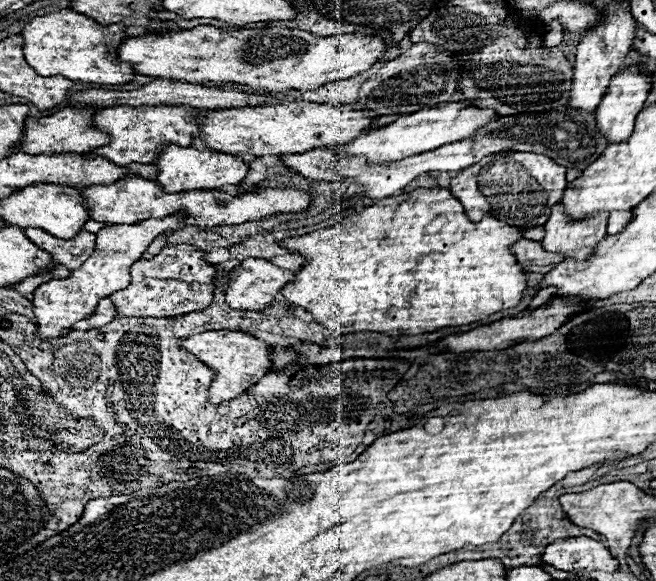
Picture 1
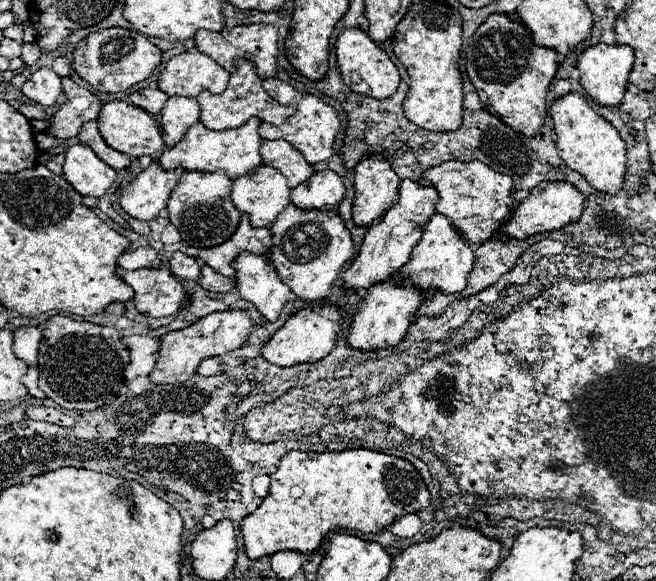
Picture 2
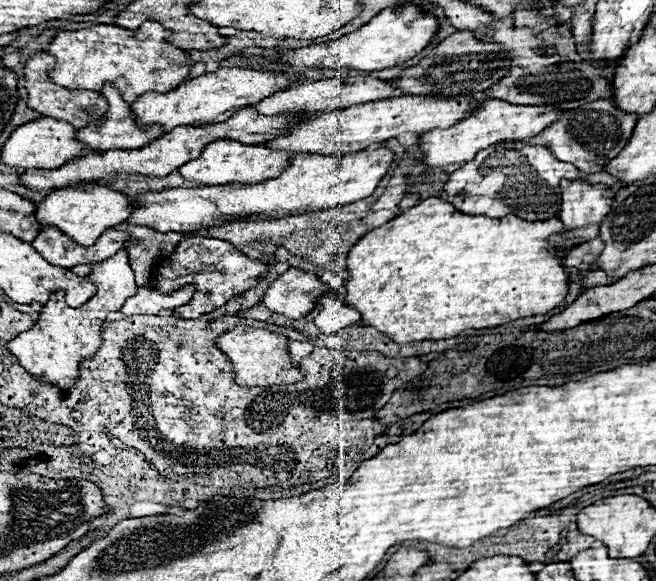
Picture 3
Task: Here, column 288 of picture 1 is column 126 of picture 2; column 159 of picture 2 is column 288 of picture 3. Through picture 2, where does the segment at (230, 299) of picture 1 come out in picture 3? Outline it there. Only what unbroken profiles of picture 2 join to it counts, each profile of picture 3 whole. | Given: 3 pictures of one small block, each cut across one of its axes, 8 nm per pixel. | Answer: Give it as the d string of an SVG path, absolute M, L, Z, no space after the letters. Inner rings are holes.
M288 268L268 286L262 304L276 314L298 320L306 316L314 308L316 300L326 292L330 292L330 286L314 272Z

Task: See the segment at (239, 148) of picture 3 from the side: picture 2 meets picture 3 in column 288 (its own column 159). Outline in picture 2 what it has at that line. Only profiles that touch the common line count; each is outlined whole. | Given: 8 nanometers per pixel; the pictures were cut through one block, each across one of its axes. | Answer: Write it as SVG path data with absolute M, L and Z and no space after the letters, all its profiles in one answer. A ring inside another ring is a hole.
M250 118L244 126L232 128L232 130L210 130L204 124L194 124L192 128L188 128L186 136L182 138L180 144L160 152L156 156L156 160L160 162L160 166L164 170L174 170L174 168L184 168L184 170L198 170L198 172L216 172L222 170L226 176L230 176L232 180L238 176L244 176L246 172L254 170L256 166L262 164L262 156L260 156L260 144L264 142L264 138L258 134L262 120L260 118Z

